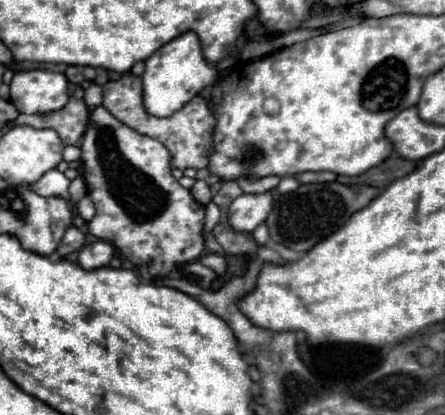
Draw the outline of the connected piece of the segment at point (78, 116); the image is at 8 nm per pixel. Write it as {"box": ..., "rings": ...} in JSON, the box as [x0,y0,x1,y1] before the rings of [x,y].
{"box":[17,89,87,145],"rings":[[[75,89],[69,103],[49,115],[19,115],[17,125],[29,125],[35,129],[55,129],[65,145],[77,145],[87,127],[87,105],[83,101],[83,91]]]}

